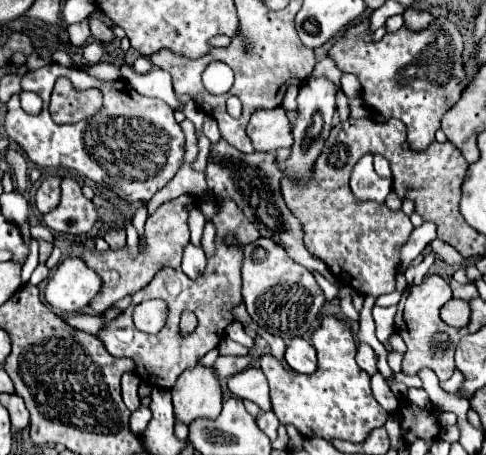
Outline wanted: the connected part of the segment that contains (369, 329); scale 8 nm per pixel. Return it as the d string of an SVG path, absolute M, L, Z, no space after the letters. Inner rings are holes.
M366 296L364 308L362 308L362 312L360 312L360 328L358 328L356 338L358 338L360 344L364 342L364 344L372 346L374 352L376 352L378 356L382 356L382 374L384 374L384 378L386 379L392 376L393 371L390 370L390 366L388 366L388 362L386 362L386 348L384 348L384 344L382 344L382 342L376 338L376 334L374 334L374 320L372 320L372 316L370 316L370 310L372 310L374 302L376 302L376 298Z

